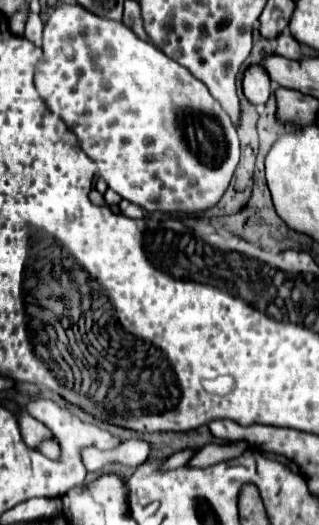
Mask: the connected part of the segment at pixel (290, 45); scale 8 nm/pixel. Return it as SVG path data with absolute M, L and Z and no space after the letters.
M284 30L282 34L276 36L276 54L284 56L284 58L292 58L292 60L300 60L300 44L292 38L290 30Z

